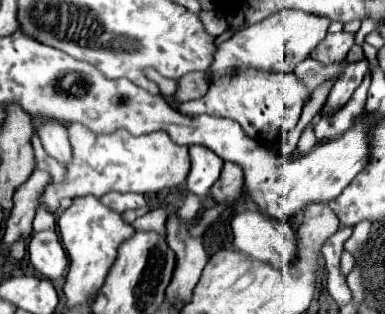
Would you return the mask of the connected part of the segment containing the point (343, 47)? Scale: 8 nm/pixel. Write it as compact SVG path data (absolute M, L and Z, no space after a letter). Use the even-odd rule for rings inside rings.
M339 31L339 33L333 33L333 35L327 35L313 51L311 51L311 59L319 61L319 63L343 63L351 45L355 43L355 35L353 33L345 33L345 31Z

